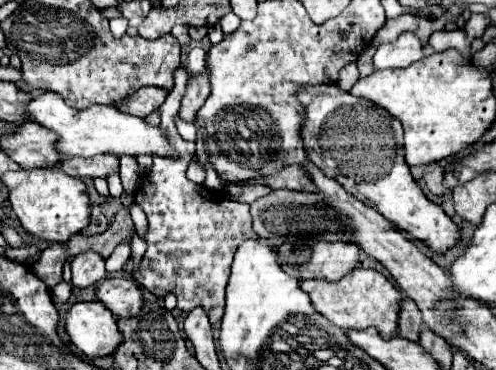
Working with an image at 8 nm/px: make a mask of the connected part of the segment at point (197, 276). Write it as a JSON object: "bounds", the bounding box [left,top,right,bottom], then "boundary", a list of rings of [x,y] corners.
{"bounds":[123,67,257,325],"boundary":[[[179,67],[175,73],[175,87],[171,89],[165,103],[159,107],[161,113],[161,129],[169,133],[169,141],[181,155],[179,159],[153,157],[153,167],[147,175],[143,175],[135,203],[147,215],[147,233],[143,241],[147,243],[147,251],[137,269],[133,269],[131,261],[123,267],[135,281],[147,287],[155,297],[165,297],[167,293],[175,293],[179,309],[189,313],[197,305],[205,309],[211,325],[219,323],[225,309],[225,287],[229,281],[229,269],[239,249],[241,241],[257,237],[251,229],[249,205],[231,201],[221,193],[209,191],[201,185],[195,185],[185,177],[187,165],[195,155],[195,143],[183,141],[175,129],[175,115],[181,107],[181,97],[185,93],[185,85],[189,81],[189,73],[185,67]]]}

